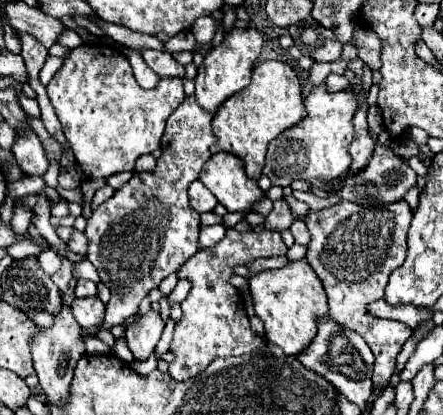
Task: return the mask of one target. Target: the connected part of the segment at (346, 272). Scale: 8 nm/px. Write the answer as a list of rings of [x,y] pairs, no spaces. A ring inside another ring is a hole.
[[[405,199],[377,207],[339,201],[329,209],[309,213],[305,223],[311,233],[305,259],[325,287],[329,297],[329,317],[339,325],[345,325],[345,329],[359,333],[371,347],[375,355],[373,387],[379,391],[389,385],[397,367],[397,355],[411,337],[411,327],[401,321],[373,317],[367,307],[369,303],[383,299],[389,275],[405,263],[411,207]]]

